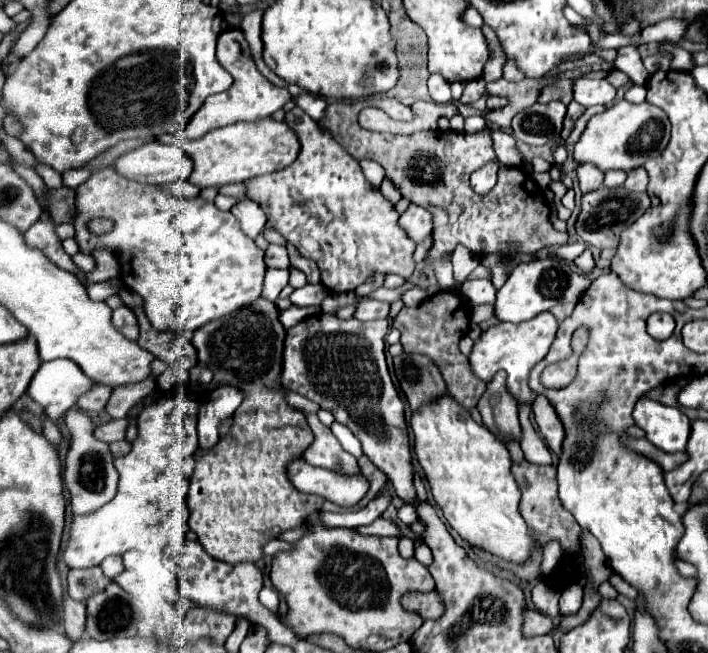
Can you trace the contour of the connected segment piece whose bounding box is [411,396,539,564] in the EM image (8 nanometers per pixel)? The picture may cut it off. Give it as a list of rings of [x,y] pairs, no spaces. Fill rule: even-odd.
[[[451,396],[427,404],[413,414],[411,430],[419,466],[449,526],[469,546],[487,550],[513,564],[525,564],[539,544],[519,512],[521,492],[511,474],[509,450]]]

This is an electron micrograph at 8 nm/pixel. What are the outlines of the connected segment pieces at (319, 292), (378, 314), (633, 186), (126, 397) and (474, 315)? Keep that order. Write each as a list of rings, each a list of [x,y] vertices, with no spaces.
[[[307,284],[307,286],[299,288],[299,290],[295,290],[289,300],[295,306],[315,306],[317,308],[317,306],[321,306],[325,296],[327,296],[327,290],[321,284],[315,284],[315,286]]]
[[[363,298],[357,306],[355,318],[367,322],[367,320],[377,320],[377,318],[387,318],[389,316],[389,304],[379,302],[375,298]]]
[[[635,168],[635,170],[627,172],[625,188],[629,192],[647,192],[647,172],[645,172],[645,168]]]
[[[155,378],[137,382],[137,384],[127,384],[127,386],[119,386],[113,390],[107,406],[105,406],[105,414],[111,420],[117,418],[125,418],[127,412],[145,396],[149,396],[155,390]]]
[[[473,306],[471,308],[471,320],[473,322],[483,322],[483,320],[491,320],[491,318],[495,318],[495,310],[493,310],[493,306]]]

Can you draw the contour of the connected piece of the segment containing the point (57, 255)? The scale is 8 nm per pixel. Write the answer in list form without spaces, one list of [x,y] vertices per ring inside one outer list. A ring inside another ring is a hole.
[[[39,220],[39,222],[35,222],[23,236],[27,240],[27,246],[43,252],[55,266],[59,266],[59,268],[63,268],[63,270],[67,270],[71,274],[81,272],[73,264],[71,256],[61,248],[61,240],[57,238],[55,224],[51,220]]]

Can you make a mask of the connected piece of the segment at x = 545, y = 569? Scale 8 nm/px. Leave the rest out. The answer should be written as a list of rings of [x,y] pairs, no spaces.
[[[552,541],[546,544],[543,551],[541,570],[546,578],[552,576],[562,561],[562,550],[558,542]]]

